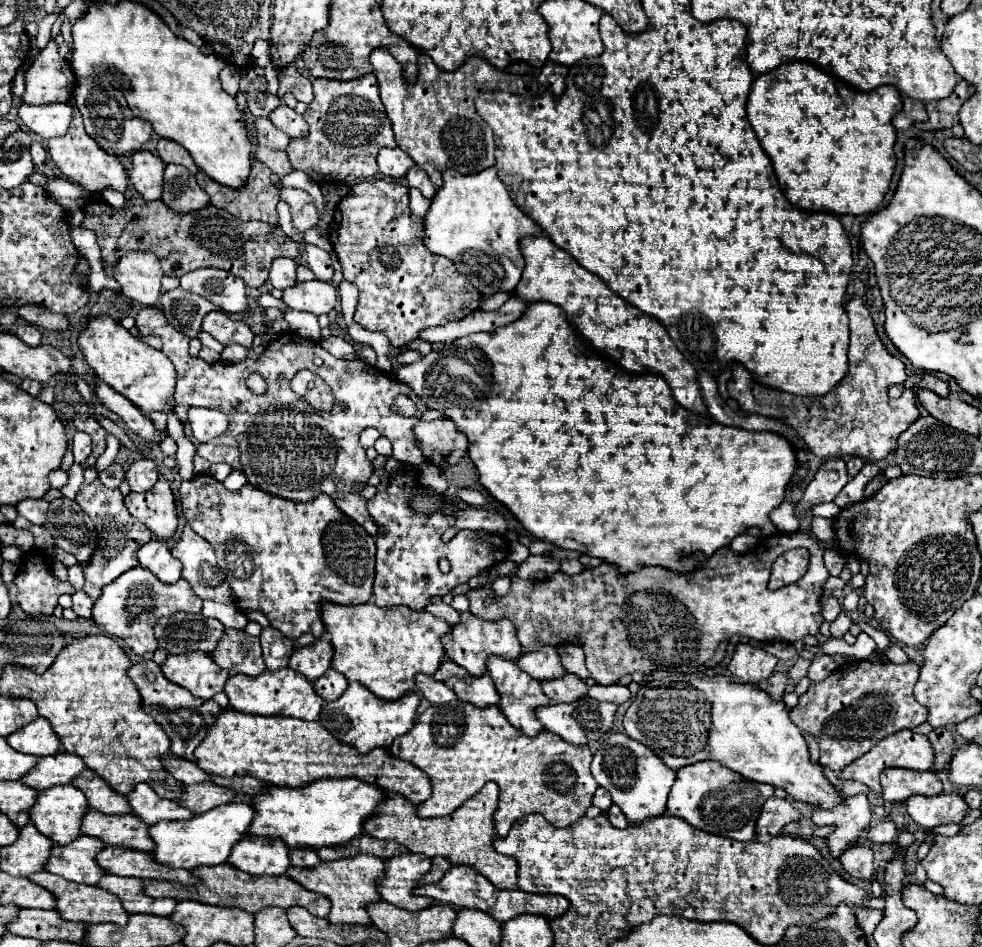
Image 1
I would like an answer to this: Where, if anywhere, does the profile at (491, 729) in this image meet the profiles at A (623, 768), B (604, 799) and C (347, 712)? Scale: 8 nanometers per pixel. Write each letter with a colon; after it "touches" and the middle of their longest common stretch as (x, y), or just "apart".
A: touches (591, 772)
B: touches (593, 796)
C: touches (404, 733)

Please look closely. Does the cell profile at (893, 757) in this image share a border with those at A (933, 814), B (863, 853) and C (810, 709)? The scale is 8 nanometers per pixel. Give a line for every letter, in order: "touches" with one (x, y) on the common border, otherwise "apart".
A: apart
B: apart
C: touches (873, 746)

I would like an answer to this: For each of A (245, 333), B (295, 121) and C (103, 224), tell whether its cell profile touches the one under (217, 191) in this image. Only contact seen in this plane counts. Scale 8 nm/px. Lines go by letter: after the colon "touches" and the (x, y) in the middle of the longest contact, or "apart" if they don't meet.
A: apart
B: apart
C: touches (242, 219)

